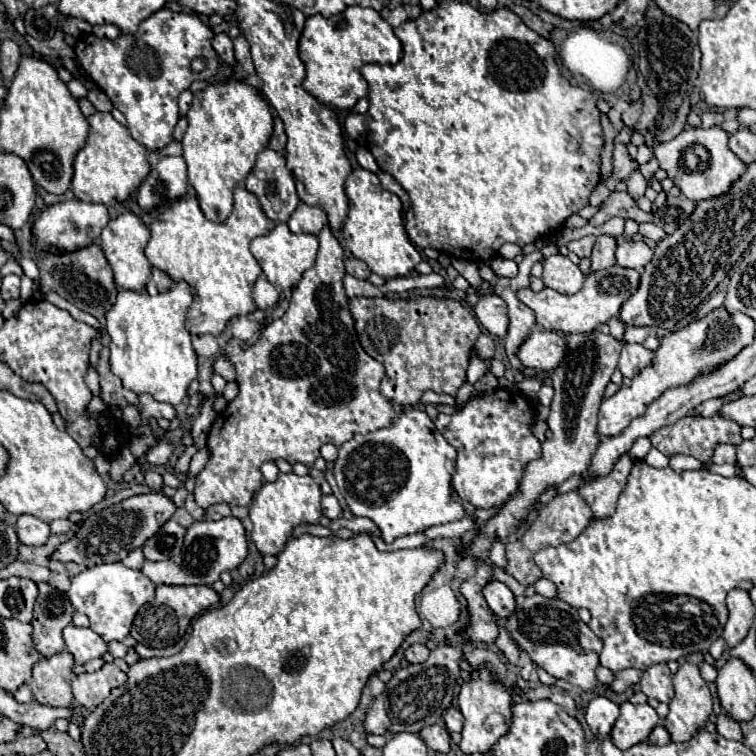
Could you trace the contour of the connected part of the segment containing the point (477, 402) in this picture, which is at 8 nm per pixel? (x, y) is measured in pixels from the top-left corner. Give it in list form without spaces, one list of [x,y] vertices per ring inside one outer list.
[[[502,388],[494,394],[474,396],[454,414],[438,414],[434,420],[436,428],[458,452],[452,488],[462,500],[468,500],[476,508],[492,508],[518,492],[524,468],[528,462],[538,460],[542,452],[530,428],[534,414],[534,402]]]

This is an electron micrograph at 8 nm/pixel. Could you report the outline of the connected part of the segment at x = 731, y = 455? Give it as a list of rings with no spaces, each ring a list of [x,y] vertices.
[[[720,444],[712,456],[714,464],[736,464],[736,446],[732,444]]]

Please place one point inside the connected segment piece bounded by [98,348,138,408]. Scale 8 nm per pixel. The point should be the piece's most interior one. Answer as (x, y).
(113, 392)

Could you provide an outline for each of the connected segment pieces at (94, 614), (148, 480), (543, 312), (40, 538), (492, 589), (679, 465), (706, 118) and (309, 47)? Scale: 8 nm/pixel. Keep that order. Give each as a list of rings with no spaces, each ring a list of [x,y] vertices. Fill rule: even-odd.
[[[114,562],[88,568],[86,572],[74,576],[68,598],[76,610],[84,612],[90,618],[90,628],[98,632],[104,642],[112,642],[124,640],[124,636],[128,636],[132,620],[140,606],[154,600],[154,590],[156,586],[140,570],[130,570],[120,562]]]
[[[146,470],[146,472],[144,472],[144,484],[146,484],[150,490],[154,490],[154,492],[158,492],[158,490],[164,488],[162,476],[160,476],[158,472],[154,472],[154,470]]]
[[[612,266],[606,270],[588,272],[584,286],[572,296],[562,296],[550,288],[544,288],[542,292],[532,292],[530,288],[524,288],[518,292],[518,296],[528,308],[532,308],[538,326],[542,326],[544,330],[576,334],[576,332],[592,332],[598,324],[604,324],[612,316],[616,316],[620,312],[620,306],[636,292],[638,282],[640,274],[636,270]]]
[[[24,514],[24,516],[18,516],[16,534],[18,534],[18,538],[20,538],[22,544],[40,546],[40,544],[44,544],[48,540],[50,526],[46,522],[42,522],[40,518],[36,518],[36,516]]]
[[[498,580],[488,582],[488,584],[484,586],[482,594],[484,594],[484,598],[486,598],[490,610],[492,610],[496,616],[500,616],[500,618],[508,618],[508,616],[514,612],[514,608],[516,608],[512,590],[510,590],[506,584],[498,582]]]
[[[676,454],[670,458],[670,468],[680,472],[680,470],[706,470],[708,464],[692,458],[692,456],[684,456],[684,454]]]
[[[708,111],[701,115],[703,128],[710,128],[715,125],[720,125],[724,121],[723,114],[720,112]]]
[[[348,6],[338,16],[338,22],[326,20],[320,14],[307,19],[299,39],[299,56],[306,64],[306,78],[302,84],[322,104],[350,110],[360,98],[368,96],[368,84],[360,68],[368,62],[396,64],[402,56],[402,44],[392,32],[392,26],[372,8]]]

